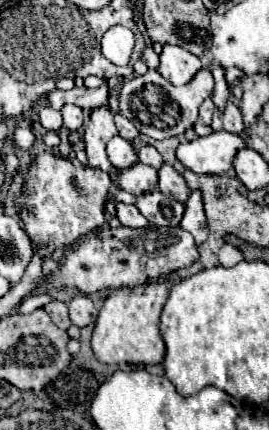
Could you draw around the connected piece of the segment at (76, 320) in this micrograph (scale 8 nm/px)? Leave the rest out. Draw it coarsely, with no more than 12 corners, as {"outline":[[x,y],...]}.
{"outline":[[84,294],[68,304],[70,320],[78,328],[88,326],[98,314]]}

